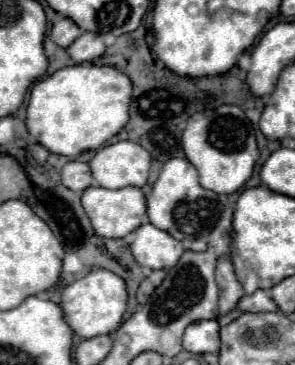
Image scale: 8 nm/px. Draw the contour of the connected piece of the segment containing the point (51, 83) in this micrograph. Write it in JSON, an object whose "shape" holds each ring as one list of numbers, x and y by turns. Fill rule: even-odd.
{"shape":[[94,64,68,66,32,86,26,126,52,154,76,158,86,150,98,150,128,124,130,98,132,82,120,70]]}

